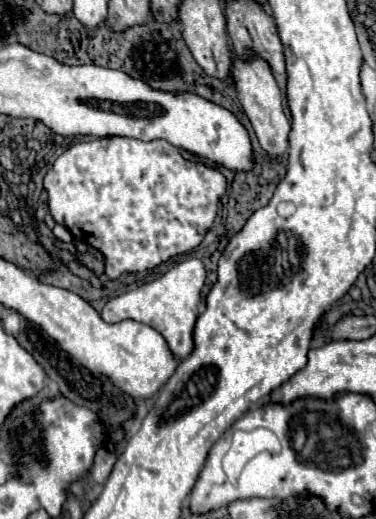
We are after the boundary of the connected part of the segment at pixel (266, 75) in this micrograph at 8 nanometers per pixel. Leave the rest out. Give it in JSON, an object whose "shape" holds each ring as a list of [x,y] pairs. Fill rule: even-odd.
{"shape":[[[236,59],[234,63],[234,81],[236,81],[236,93],[238,99],[244,107],[244,113],[248,115],[256,137],[262,145],[262,149],[278,163],[284,159],[288,151],[288,137],[290,137],[290,121],[286,119],[282,111],[282,101],[280,101],[280,89],[268,69],[268,63],[262,59],[252,59],[250,63],[244,63]]]}

